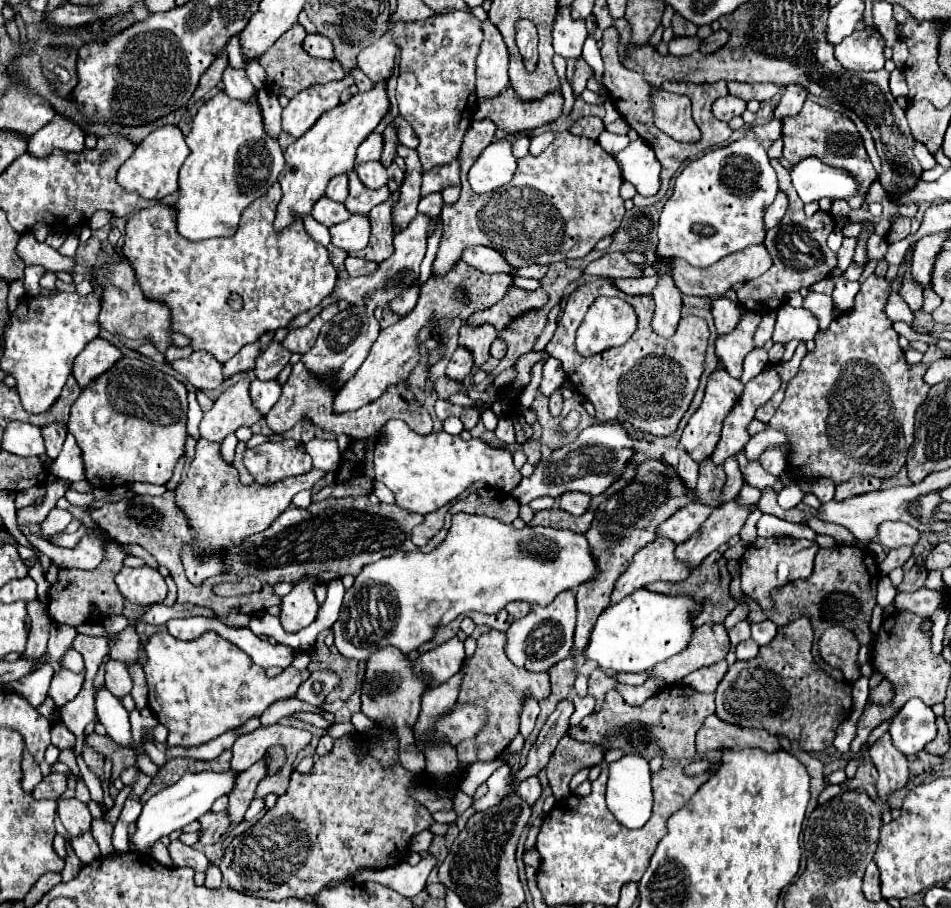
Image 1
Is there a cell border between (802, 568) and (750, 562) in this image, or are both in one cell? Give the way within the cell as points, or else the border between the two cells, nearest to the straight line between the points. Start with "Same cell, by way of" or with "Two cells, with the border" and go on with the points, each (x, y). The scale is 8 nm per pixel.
Same cell, by way of (787, 559)

